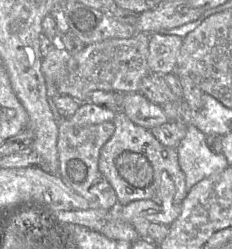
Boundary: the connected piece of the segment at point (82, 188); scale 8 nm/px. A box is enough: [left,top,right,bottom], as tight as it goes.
[57,119,117,210]

